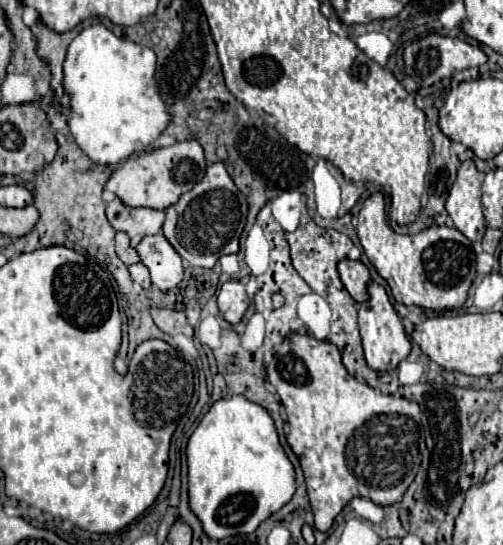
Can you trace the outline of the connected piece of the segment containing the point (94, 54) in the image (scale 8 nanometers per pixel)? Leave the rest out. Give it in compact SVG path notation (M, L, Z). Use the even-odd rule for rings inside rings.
M101 23L85 27L69 45L63 85L71 97L71 135L99 165L115 165L123 157L145 151L169 123L169 113L155 87L155 53L149 47L115 37Z

